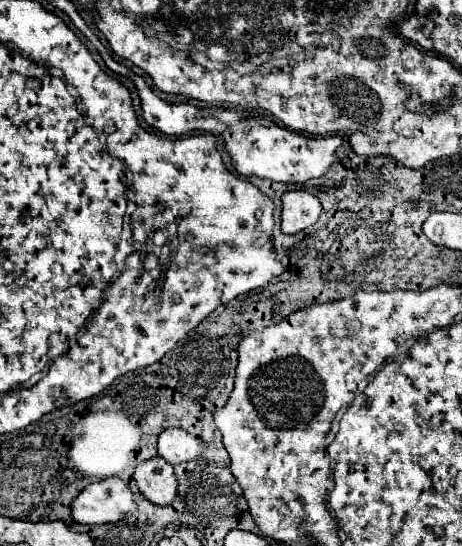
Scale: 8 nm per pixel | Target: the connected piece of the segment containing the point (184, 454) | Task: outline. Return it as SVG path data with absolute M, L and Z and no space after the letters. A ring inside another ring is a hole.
M167 428L159 434L157 452L163 460L171 462L187 462L201 454L201 446L195 436L191 436L183 428Z

